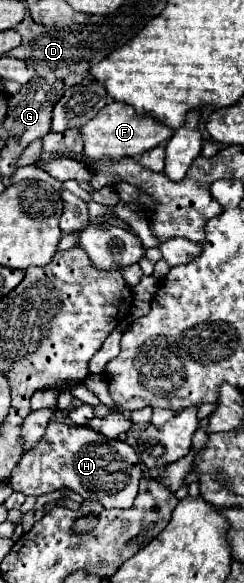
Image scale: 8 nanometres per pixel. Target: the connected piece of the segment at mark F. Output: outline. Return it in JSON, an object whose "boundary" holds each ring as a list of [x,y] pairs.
{"boundary":[[[112,101],[104,105],[94,119],[82,125],[82,139],[84,139],[84,155],[90,159],[102,157],[138,157],[144,151],[154,149],[158,143],[168,141],[172,137],[172,129],[164,123],[156,121],[150,115],[138,115],[132,105]]]}

